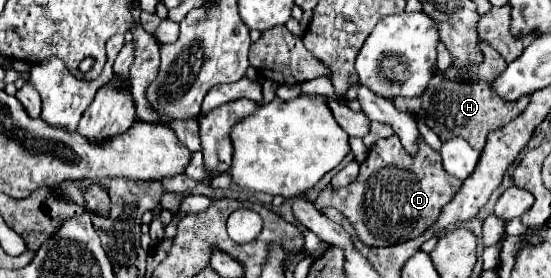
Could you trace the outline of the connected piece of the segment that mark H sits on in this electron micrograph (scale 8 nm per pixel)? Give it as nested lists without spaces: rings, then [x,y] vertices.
[[[480,46],[480,48],[484,52],[484,64],[470,68],[470,70],[458,70],[452,66],[448,72],[436,74],[432,78],[424,96],[412,98],[412,100],[398,98],[398,100],[394,100],[394,106],[400,112],[418,114],[422,118],[422,122],[440,136],[442,142],[444,142],[444,138],[460,136],[460,138],[468,140],[468,144],[472,144],[472,148],[482,150],[486,146],[486,136],[498,128],[504,128],[510,120],[514,120],[518,114],[522,114],[524,108],[528,106],[530,98],[520,98],[518,102],[500,100],[490,90],[490,84],[498,74],[504,72],[506,62],[500,62],[500,54],[492,46]]]

